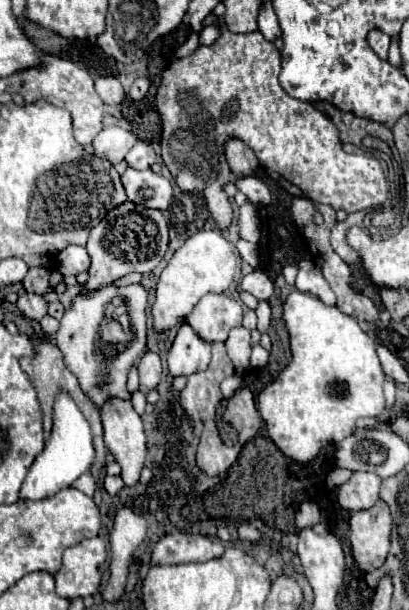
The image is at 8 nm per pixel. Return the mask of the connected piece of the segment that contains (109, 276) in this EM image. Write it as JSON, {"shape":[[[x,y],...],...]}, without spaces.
{"shape":[[[125,201],[117,205],[117,209],[111,209],[107,217],[101,219],[101,223],[93,227],[89,233],[86,249],[91,257],[91,266],[86,283],[83,286],[80,284],[68,286],[62,294],[50,291],[45,293],[44,297],[48,303],[58,301],[68,309],[83,287],[99,289],[133,271],[139,273],[153,271],[163,259],[167,251],[167,243],[169,243],[169,227],[163,213],[159,209],[147,209],[143,205],[133,205],[133,201]]]}

